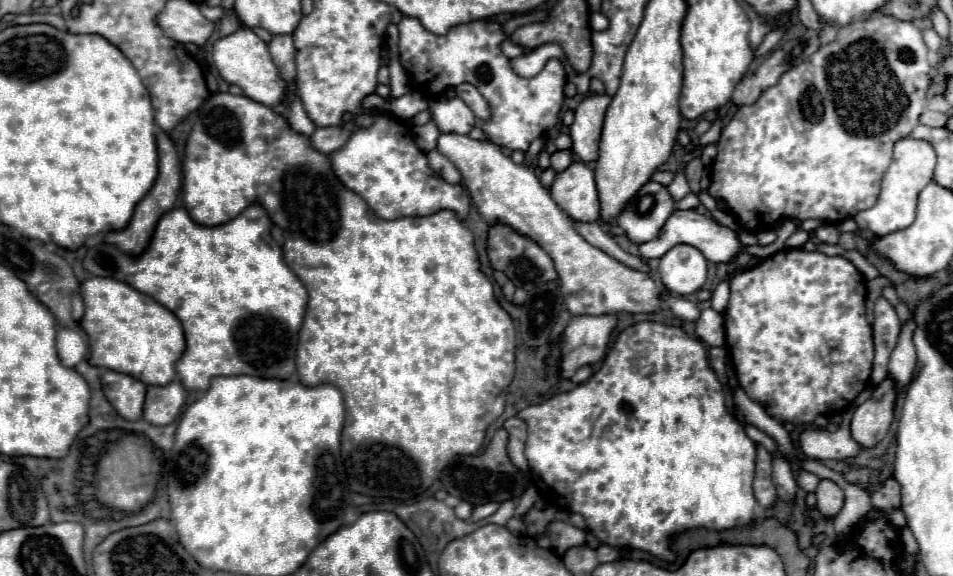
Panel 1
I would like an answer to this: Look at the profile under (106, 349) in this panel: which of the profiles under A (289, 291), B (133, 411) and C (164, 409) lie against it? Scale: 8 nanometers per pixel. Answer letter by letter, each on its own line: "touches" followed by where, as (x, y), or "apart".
A: touches (155, 301)
B: touches (136, 379)
C: touches (161, 385)

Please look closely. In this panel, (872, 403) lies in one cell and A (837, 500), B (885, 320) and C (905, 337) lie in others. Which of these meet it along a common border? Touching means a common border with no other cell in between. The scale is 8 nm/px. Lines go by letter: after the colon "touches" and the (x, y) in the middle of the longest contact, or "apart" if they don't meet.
A: apart
B: touches (880, 381)
C: touches (896, 383)

